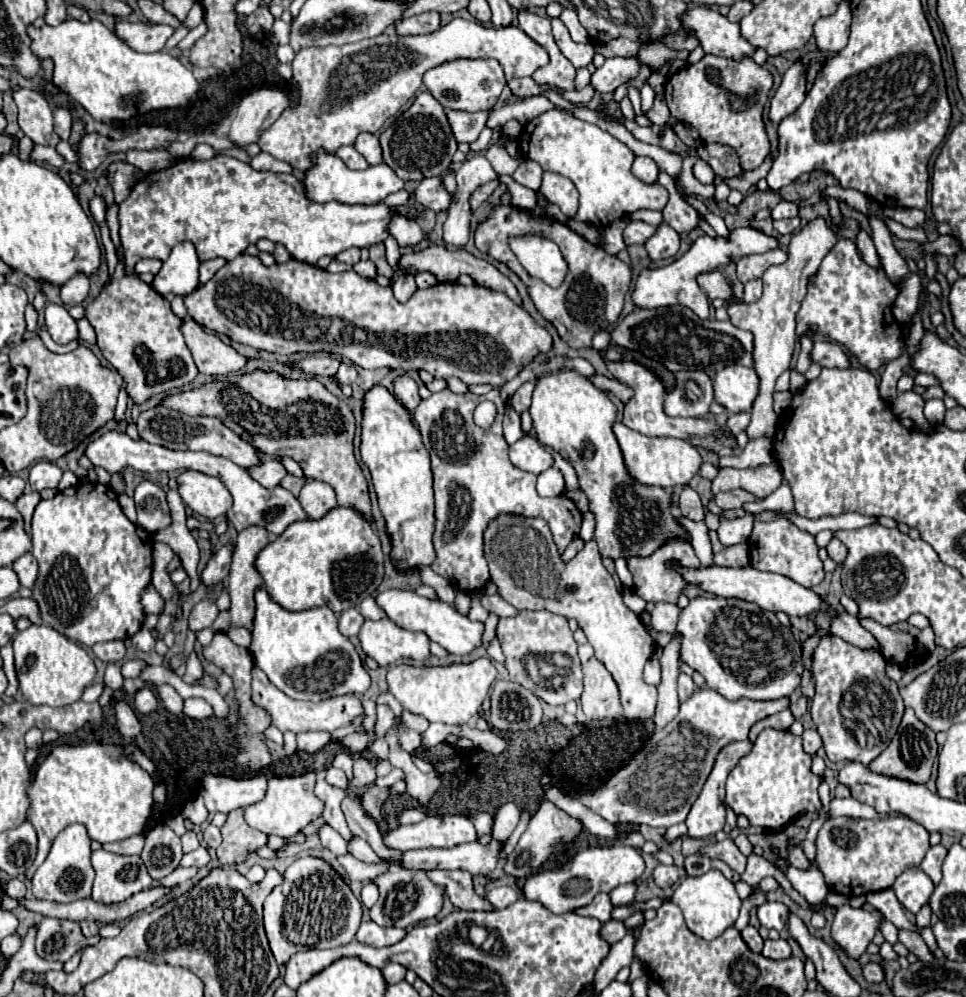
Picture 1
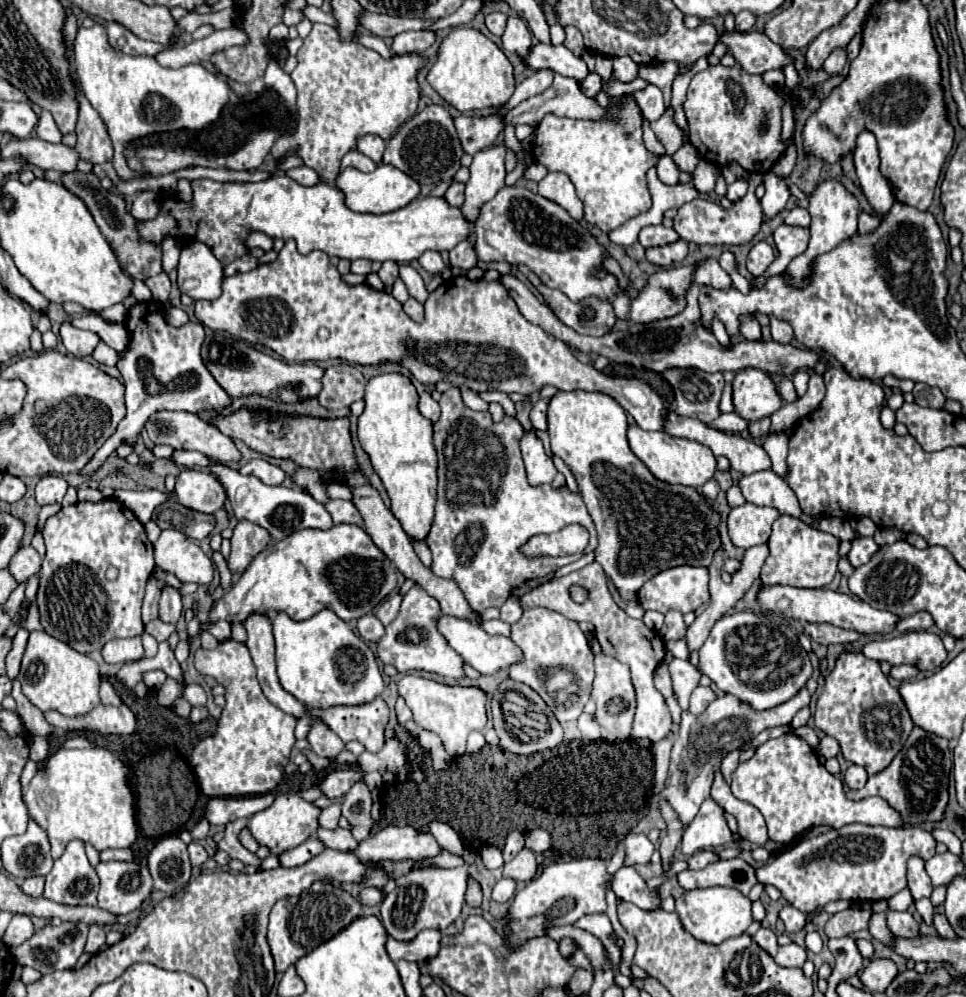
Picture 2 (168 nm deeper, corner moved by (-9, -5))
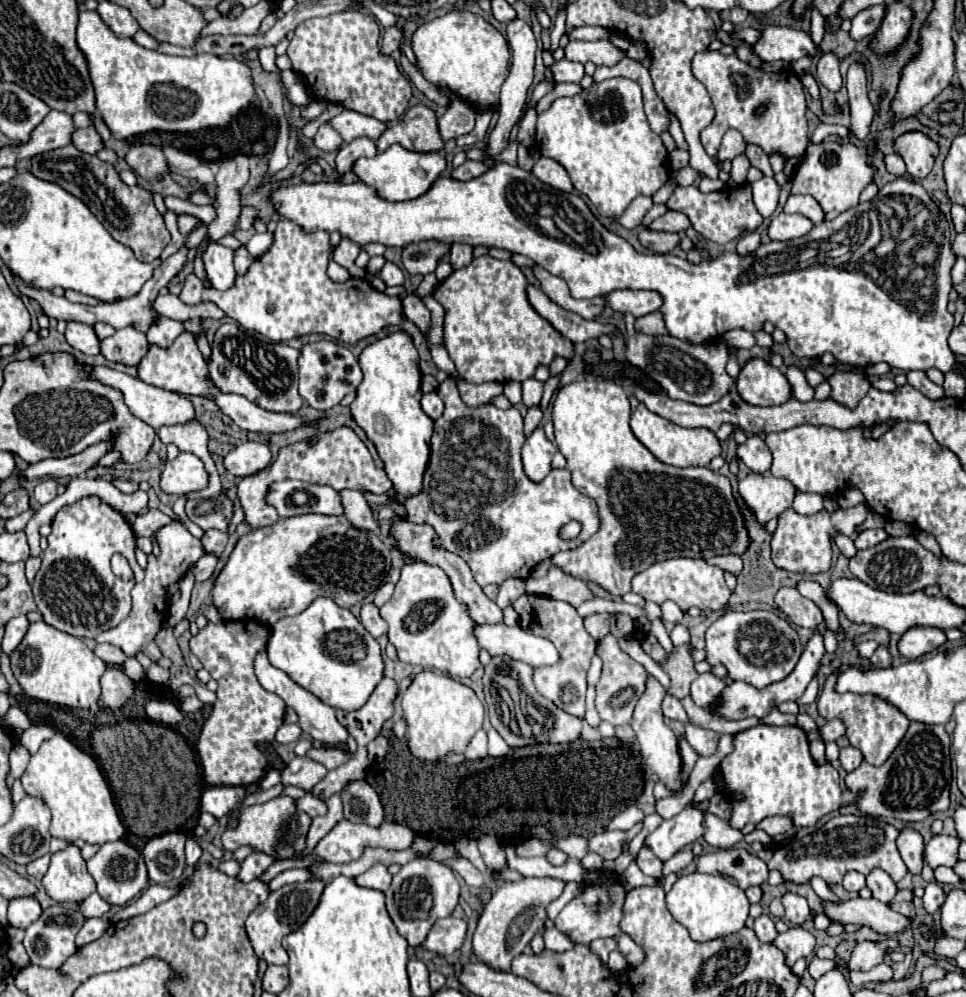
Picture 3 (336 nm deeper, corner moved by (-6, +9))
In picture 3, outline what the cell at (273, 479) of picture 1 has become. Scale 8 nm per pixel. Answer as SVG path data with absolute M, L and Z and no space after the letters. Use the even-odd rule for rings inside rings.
M246 441L234 447L224 457L224 467L236 477L248 477L248 475L256 475L258 471L266 469L270 461L272 461L272 453L264 443Z

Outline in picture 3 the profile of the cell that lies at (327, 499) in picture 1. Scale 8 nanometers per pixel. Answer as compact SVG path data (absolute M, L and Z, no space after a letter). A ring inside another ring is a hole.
M342 489L340 491L342 505L344 505L344 517L356 527L356 529L368 529L378 531L378 523L374 519L372 507L366 503L360 491L354 489Z

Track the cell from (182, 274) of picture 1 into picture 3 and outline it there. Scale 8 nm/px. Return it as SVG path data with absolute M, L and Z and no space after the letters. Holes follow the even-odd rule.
M210 243L206 251L202 253L202 263L204 263L204 273L206 279L214 289L230 289L234 283L234 265L232 265L232 249L220 245L220 243Z

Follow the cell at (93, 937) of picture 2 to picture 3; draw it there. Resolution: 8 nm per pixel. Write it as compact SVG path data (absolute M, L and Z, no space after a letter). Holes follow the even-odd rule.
M86 919L84 927L76 935L76 945L82 947L82 945L88 945L88 943L96 941L98 937L102 937L102 933L106 929L108 929L106 921L102 921L102 919Z

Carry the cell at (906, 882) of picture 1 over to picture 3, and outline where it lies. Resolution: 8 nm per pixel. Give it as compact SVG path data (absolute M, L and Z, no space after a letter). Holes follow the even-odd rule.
M902 829L898 837L898 851L902 855L902 861L906 863L908 871L912 875L920 875L924 867L924 841L922 835L914 829Z

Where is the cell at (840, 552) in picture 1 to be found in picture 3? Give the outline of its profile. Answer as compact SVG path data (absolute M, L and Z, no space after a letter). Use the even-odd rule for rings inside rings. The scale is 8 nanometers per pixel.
M866 529L854 539L854 545L856 545L856 549L868 549L868 547L884 541L886 537L888 537L888 533L884 529Z

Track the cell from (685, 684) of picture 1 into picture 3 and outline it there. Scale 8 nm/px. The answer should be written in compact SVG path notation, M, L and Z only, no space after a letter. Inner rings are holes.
M702 673L692 681L692 699L698 707L706 707L710 705L718 693L724 689L724 681L720 677L716 677L714 673Z

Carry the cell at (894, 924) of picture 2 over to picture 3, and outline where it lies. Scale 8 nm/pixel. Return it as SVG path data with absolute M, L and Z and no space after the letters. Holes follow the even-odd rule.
M874 869L868 877L866 877L866 885L872 891L872 895L882 901L884 905L890 905L892 899L896 897L896 883L888 877L888 873L884 873L882 869Z

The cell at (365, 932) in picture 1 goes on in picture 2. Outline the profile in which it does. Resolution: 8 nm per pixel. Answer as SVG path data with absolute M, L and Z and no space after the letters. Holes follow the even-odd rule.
M435 929L421 931L411 943L399 943L397 939L389 937L387 953L393 959L393 963L405 959L405 961L413 961L413 963L423 965L439 953L441 939L443 939L443 933L435 931Z

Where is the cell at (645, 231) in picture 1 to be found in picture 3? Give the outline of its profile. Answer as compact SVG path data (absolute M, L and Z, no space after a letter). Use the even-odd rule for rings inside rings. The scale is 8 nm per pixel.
M668 211L666 215L654 219L650 225L650 229L654 231L672 231L672 233L678 233L678 231L684 231L690 227L690 221L684 213L678 213L678 211Z

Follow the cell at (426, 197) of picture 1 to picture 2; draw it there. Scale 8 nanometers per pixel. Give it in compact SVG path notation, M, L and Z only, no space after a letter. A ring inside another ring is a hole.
M453 181L453 185L447 189L447 193L445 193L445 199L447 199L447 203L451 203L453 207L461 207L463 205L463 201L465 201L465 185L463 183L457 183L457 181Z

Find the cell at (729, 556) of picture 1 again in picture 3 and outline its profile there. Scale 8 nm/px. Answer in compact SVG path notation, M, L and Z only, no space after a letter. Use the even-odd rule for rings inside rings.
M724 555L724 557L712 557L712 559L708 559L708 563L710 565L718 565L720 569L724 569L724 571L730 571L730 573L738 573L740 569L742 569L742 559L740 559L740 555Z

